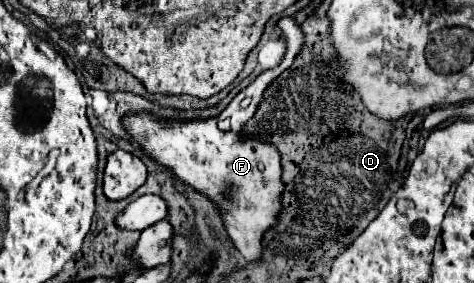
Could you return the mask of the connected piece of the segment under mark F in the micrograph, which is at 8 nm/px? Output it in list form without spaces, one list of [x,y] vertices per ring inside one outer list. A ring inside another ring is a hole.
[[[282,18],[278,22],[278,28],[282,30],[288,46],[284,60],[276,68],[262,72],[218,116],[218,118],[228,118],[232,122],[232,132],[218,130],[218,118],[196,120],[196,122],[156,122],[156,118],[146,112],[124,116],[126,130],[132,134],[132,138],[142,146],[142,150],[150,158],[154,158],[156,162],[172,170],[188,186],[200,190],[202,194],[208,194],[212,202],[224,208],[222,216],[224,216],[228,236],[248,262],[258,262],[262,258],[262,238],[266,230],[276,224],[276,214],[280,214],[280,194],[284,190],[284,184],[280,182],[282,170],[280,170],[278,148],[268,142],[244,140],[240,138],[240,132],[244,128],[244,122],[248,122],[248,118],[256,114],[256,104],[260,104],[266,86],[274,78],[278,78],[288,66],[292,66],[296,54],[300,52],[300,46],[304,46],[304,32],[300,30],[294,18]],[[226,188],[230,190],[230,198],[224,196]]]

